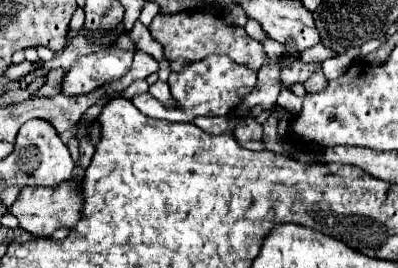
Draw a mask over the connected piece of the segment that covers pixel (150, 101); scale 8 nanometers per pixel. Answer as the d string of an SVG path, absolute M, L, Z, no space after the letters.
M215 54L215 56L195 62L193 66L185 68L183 72L173 72L169 76L171 94L179 104L177 110L165 108L149 92L135 96L131 102L145 116L151 116L151 118L163 118L169 122L193 122L195 116L225 116L225 114L229 114L229 110L233 110L233 106L237 106L237 100L241 100L245 94L249 94L256 87L256 83L257 73L255 71L233 62L227 56Z

